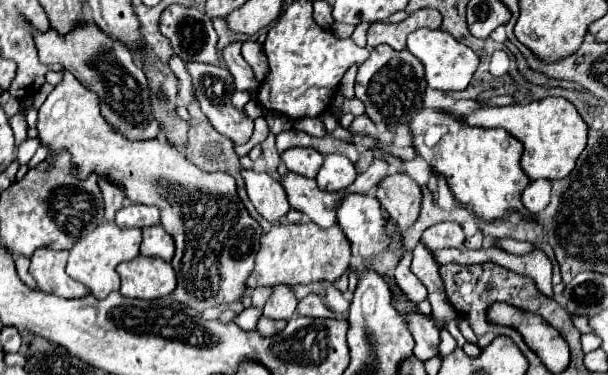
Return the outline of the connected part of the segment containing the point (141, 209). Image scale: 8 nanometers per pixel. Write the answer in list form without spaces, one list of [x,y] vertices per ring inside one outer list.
[[[126,204],[116,212],[114,218],[120,228],[148,228],[160,224],[160,210],[156,206],[144,204]]]

